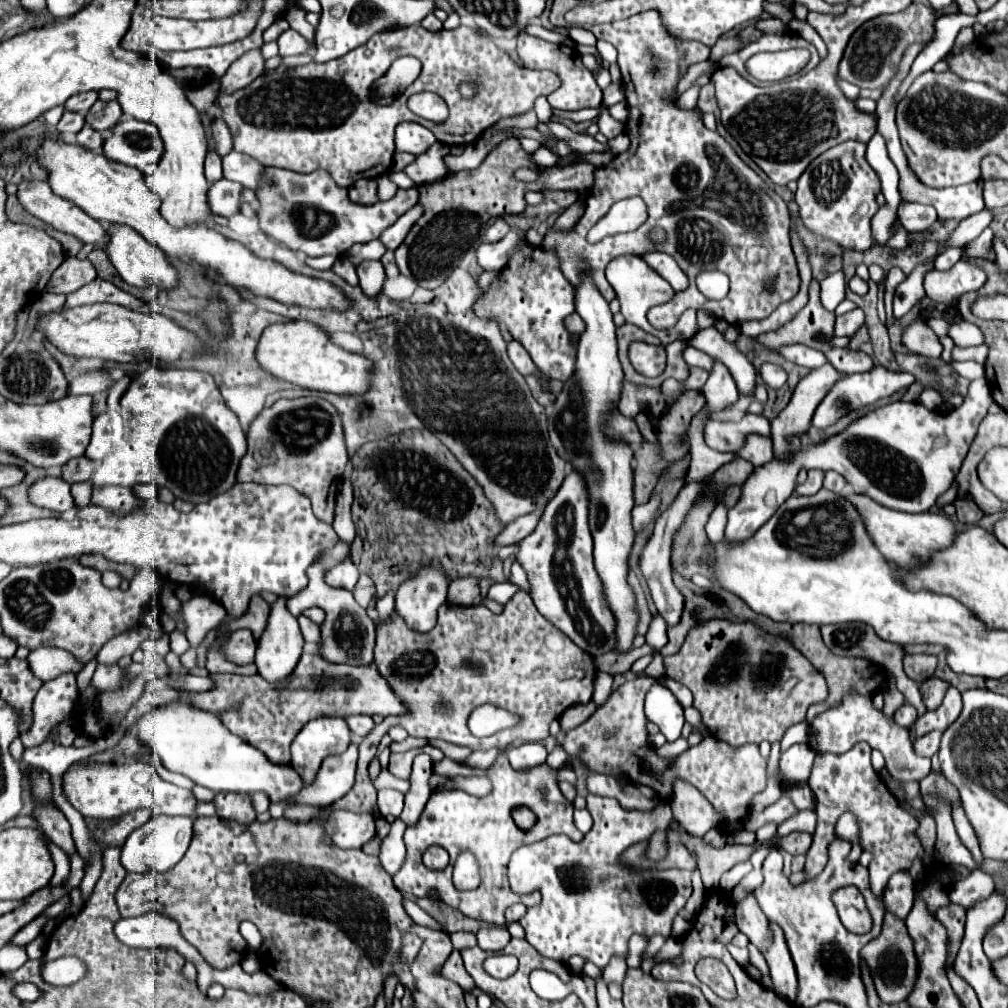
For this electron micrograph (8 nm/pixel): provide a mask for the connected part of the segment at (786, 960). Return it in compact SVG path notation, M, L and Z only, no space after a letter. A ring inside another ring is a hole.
M771 923L771 933L773 941L771 945L763 951L763 957L769 965L769 975L775 987L775 993L779 993L783 999L795 1001L797 997L797 973L795 965L785 941L785 935L777 923Z

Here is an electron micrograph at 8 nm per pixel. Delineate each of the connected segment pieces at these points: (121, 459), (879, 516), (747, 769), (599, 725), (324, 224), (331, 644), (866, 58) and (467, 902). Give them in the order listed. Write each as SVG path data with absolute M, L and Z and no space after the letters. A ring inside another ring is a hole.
M149 367L141 375L133 377L129 389L121 397L121 415L125 419L125 435L129 435L129 439L121 439L121 443L115 445L115 449L95 467L91 477L95 485L133 487L141 483L157 483L159 487L167 487L177 499L197 505L229 491L237 483L237 469L247 449L245 433L237 415L225 405L219 387L209 373Z
M847 493L845 499L849 503L853 503L857 513L863 517L863 523L867 525L867 533L869 533L871 541L875 541L875 547L887 557L887 561L895 561L903 569L913 569L913 567L925 563L933 551L945 549L947 543L957 533L955 525L945 515L937 515L931 511L925 511L925 513L893 511L889 507L879 505L871 497L857 495L857 493Z
M703 737L703 741L677 759L663 761L667 769L671 769L673 777L681 777L697 787L707 801L721 813L723 821L741 821L749 811L749 801L753 795L761 793L767 787L767 759L761 757L757 745L743 745L739 749L731 749L723 745L723 741L715 741L715 737Z
M637 677L637 679L623 683L619 689L615 689L611 693L611 697L607 699L607 703L601 705L589 717L589 721L585 721L583 725L579 725L577 729L567 733L565 743L563 743L565 751L569 755L577 755L593 771L607 773L607 775L617 775L617 773L627 775L627 755L641 757L643 761L649 761L649 759L657 761L659 757L655 755L655 749L647 743L647 737L649 737L649 733L645 731L647 717L643 713L645 695L649 693L649 689L655 683L659 683L659 679L655 679L655 677Z
M269 167L267 177L273 179L273 185L263 185L257 191L257 215L261 229L271 239L287 245L293 251L303 251L309 257L343 257L351 249L351 245L379 239L383 229L391 227L405 211L409 211L419 201L419 189L411 187L397 189L395 197L389 201L379 201L375 205L359 205L353 203L349 199L347 189L339 187L323 169L303 175L287 169Z
M337 541L331 549L325 549L319 559L309 567L309 585L293 595L287 601L289 611L298 616L298 609L321 607L325 611L325 619L321 623L321 643L317 653L331 663L349 663L349 665L371 665L373 647L375 647L375 621L367 615L367 611L355 601L355 597L347 589L333 589L325 583L325 573L339 565L349 555L349 543Z
M911 3L907 9L891 15L879 15L869 21L865 21L849 39L845 55L839 63L839 77L857 85L859 89L881 89L885 91L891 83L891 79L899 71L899 63L907 51L909 45L925 41L931 43L935 37L935 21L941 15L959 13L959 5L953 3L945 9L931 9L923 3Z
M497 759L489 769L485 769L485 773L493 785L487 797L473 797L465 791L433 791L431 793L419 821L405 829L403 839L407 845L407 855L405 855L403 867L393 875L393 883L397 885L397 889L405 889L417 897L431 897L431 891L437 891L439 901L461 911L465 917L485 921L491 925L503 925L503 913L509 905L519 903L519 901L525 903L527 907L539 905L539 893L533 893L529 897L517 897L515 893L511 893L509 881L507 881L507 863L509 863L511 853L519 849L521 845L541 841L549 835L565 833L569 839L581 841L583 833L573 823L573 805L559 791L557 769L551 769L549 765L543 763L531 769L515 771L507 759ZM523 805L529 807L537 817L535 825L529 831L519 829L511 817L511 811ZM431 845L441 845L451 855L451 863L445 871L437 873L437 871L425 869L421 855ZM467 849L475 851L475 855L479 851L487 851L487 853L483 853L485 857L483 855L477 857L479 875L481 875L479 887L471 891L461 891L461 889L455 889L451 875L453 875L453 865L459 853Z

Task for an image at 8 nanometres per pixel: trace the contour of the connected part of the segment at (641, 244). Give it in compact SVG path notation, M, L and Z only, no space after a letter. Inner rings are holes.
M657 9L643 11L625 21L591 27L591 31L597 39L605 39L617 47L617 63L623 75L629 73L639 113L631 113L627 119L625 129L631 139L629 149L615 155L607 165L595 169L595 183L591 197L587 199L585 215L569 231L549 231L541 249L555 253L563 275L575 287L579 283L577 267L585 263L595 287L607 301L615 297L615 291L605 276L605 267L611 259L621 255L641 257L651 251L671 255L687 273L689 289L677 293L673 301L649 311L649 323L655 329L673 327L685 309L705 309L715 315L715 319L723 319L731 325L769 317L779 303L799 293L801 283L795 255L789 245L787 205L777 197L775 207L775 195L767 183L717 131L705 129L703 113L699 109L677 107L675 87L679 77L685 75L689 65L709 59L709 47L667 33ZM689 167L693 167L693 171L689 171ZM635 195L645 201L649 219L633 233L605 237L599 243L589 245L585 237L595 221L599 221L613 203ZM653 227L667 231L667 243L653 245L649 241L649 231ZM703 269L719 269L729 277L731 289L727 297L713 301L697 291L695 277ZM767 279L773 279L775 283L773 293L763 289L763 281Z

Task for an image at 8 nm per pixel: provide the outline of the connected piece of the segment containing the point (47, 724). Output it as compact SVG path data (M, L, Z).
M65 673L63 677L45 681L33 701L33 725L21 737L25 747L41 745L47 733L73 715L75 701L77 701L77 681L73 673Z

